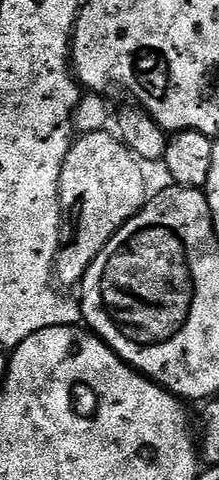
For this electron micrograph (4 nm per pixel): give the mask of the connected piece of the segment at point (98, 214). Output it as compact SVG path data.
M105 129L93 134L82 134L71 145L60 172L60 204L62 205L62 244L54 258L54 272L63 287L77 287L88 272L92 260L112 240L112 236L133 214L138 213L148 201L146 194L146 174L143 163L135 158L122 139Z

